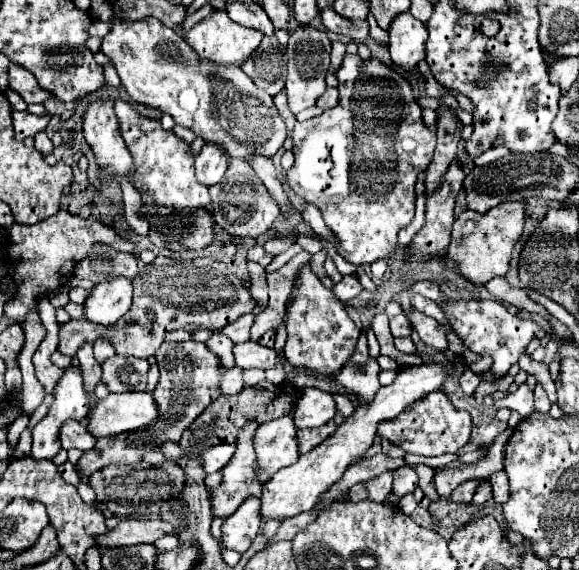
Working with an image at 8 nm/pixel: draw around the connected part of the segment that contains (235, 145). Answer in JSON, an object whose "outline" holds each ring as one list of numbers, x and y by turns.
{"outline":[[122,18,112,20,112,28,102,38,100,50,112,60,122,86,132,100,168,112,176,120,176,124,194,130,194,134,204,138,204,142,224,146,232,156,244,156,244,160,250,160,254,154,272,158,278,148,282,148,286,140,286,126,272,102,272,96,258,90,248,74,244,74,242,70,222,70,222,66,210,66,210,62,202,62,194,54,194,50,186,46,182,36,178,36,172,28,164,26,156,18,144,18,136,22]]}

